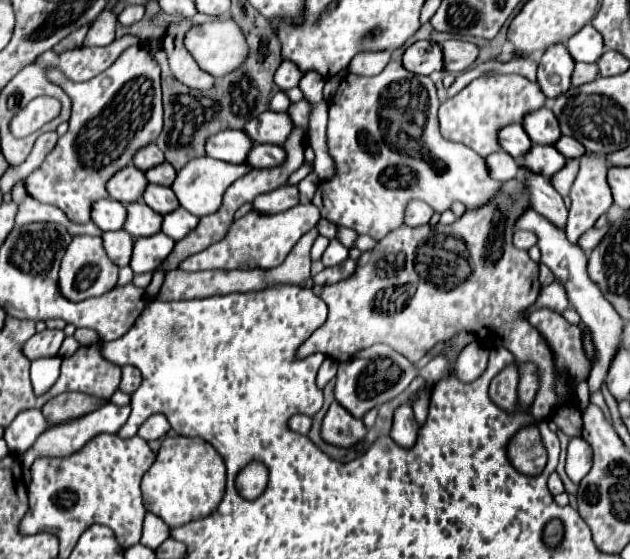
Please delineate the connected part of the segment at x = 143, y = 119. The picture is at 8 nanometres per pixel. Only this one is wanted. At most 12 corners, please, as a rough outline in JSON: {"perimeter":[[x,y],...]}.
{"perimeter":[[141,46],[71,98],[69,130],[27,194],[75,224],[163,130],[159,64]]}

